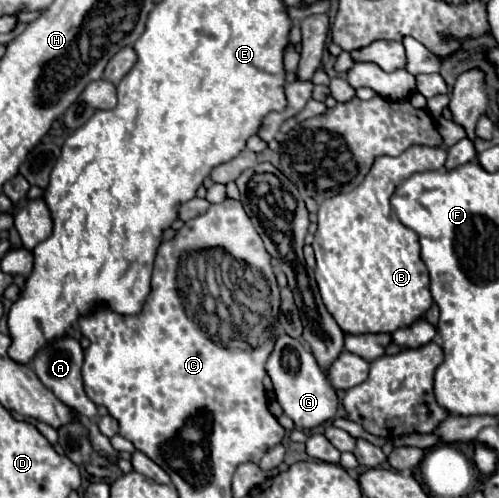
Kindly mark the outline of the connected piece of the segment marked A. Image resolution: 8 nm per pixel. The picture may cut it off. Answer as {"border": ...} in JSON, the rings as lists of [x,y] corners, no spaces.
{"border":[[[66,337],[66,339],[58,339],[50,347],[42,349],[36,355],[36,359],[32,361],[32,369],[38,375],[38,379],[44,383],[44,387],[50,389],[64,405],[72,407],[74,411],[80,411],[80,415],[84,415],[84,417],[96,417],[98,407],[94,405],[94,401],[88,399],[88,395],[84,391],[82,361],[84,361],[84,351],[82,351],[80,343],[76,339],[72,339],[72,337]]]}

